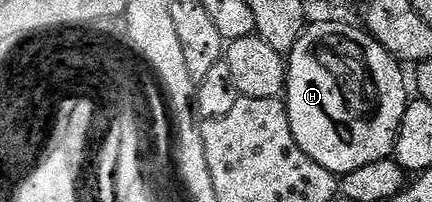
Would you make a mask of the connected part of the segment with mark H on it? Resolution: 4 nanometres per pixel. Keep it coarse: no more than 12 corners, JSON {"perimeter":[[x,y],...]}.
{"perimeter":[[362,26],[286,60],[297,145],[342,177],[394,156],[404,68]]}

